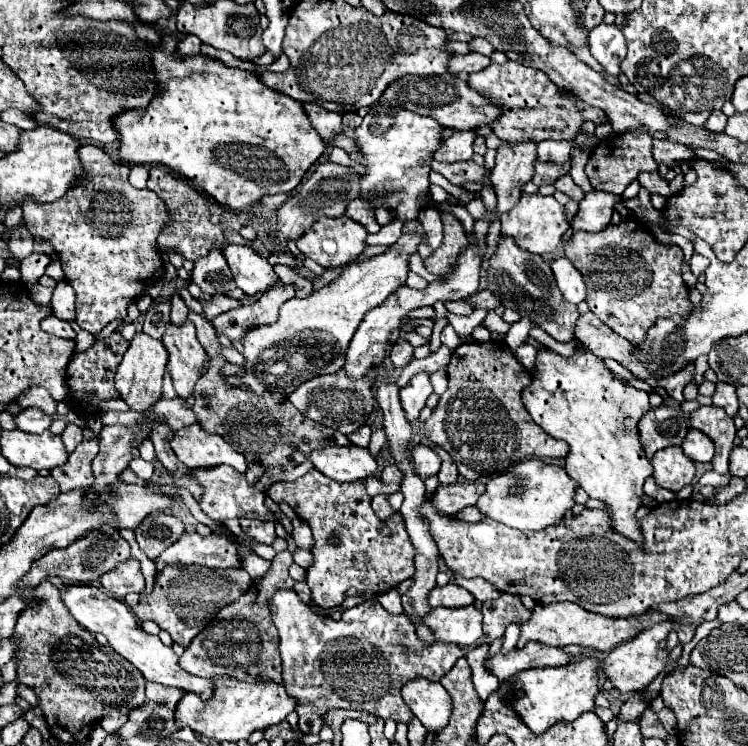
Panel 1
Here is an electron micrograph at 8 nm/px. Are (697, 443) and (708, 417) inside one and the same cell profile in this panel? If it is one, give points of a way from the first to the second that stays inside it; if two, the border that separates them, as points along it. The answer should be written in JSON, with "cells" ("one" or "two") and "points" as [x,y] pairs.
{"cells":"two","points":[[691,428],[701,430],[701,433],[706,434],[715,442],[716,453],[711,462]]}

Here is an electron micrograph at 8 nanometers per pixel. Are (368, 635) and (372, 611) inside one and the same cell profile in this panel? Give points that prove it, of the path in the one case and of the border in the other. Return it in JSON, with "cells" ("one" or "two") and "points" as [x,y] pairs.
{"cells":"one","points":[[370,623]]}

